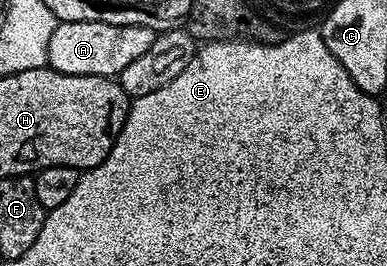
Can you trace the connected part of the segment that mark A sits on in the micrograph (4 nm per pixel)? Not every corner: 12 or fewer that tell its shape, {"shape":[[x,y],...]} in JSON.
{"shape":[[63,20],[48,67],[117,78],[150,48],[147,26]]}

